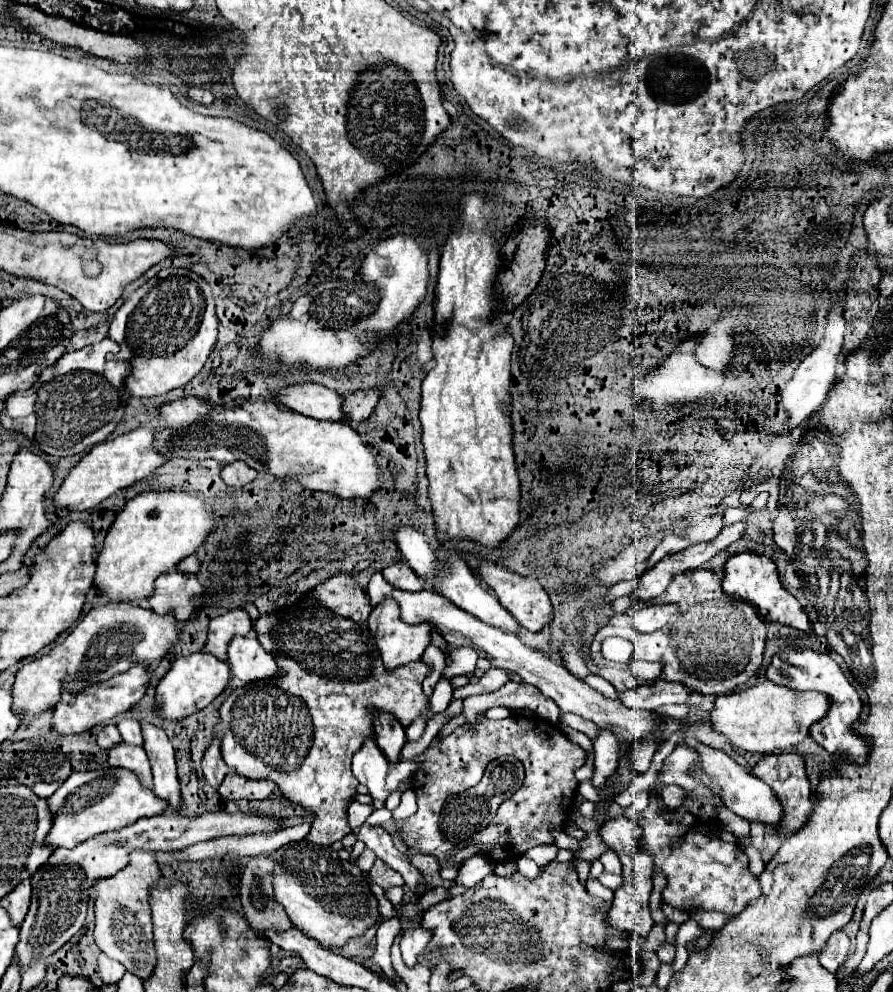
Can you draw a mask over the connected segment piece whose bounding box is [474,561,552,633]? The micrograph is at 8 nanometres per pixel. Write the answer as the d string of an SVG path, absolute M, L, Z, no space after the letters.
M478 561L474 573L478 575L478 579L488 585L488 589L492 589L500 601L500 605L504 609L508 609L512 613L512 617L528 631L540 631L544 625L550 623L552 619L552 605L550 605L550 599L548 599L548 593L544 591L544 587L532 579L532 577L524 577L508 567L502 567L502 565L496 565L496 563L486 563L486 561Z

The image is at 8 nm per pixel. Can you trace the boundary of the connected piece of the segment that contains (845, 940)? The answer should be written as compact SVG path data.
M844 931L832 933L826 947L820 951L820 965L826 967L830 973L836 973L838 967L846 961L850 951L850 937Z

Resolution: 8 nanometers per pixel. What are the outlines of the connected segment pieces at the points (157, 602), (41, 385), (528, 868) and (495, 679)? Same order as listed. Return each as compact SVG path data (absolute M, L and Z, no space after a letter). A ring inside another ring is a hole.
M174 571L168 577L160 577L154 593L148 597L148 603L154 613L172 613L176 619L190 619L194 613L190 597L200 591L202 587L196 581L196 575Z
M102 339L78 351L64 353L54 365L44 369L32 389L22 395L36 395L36 409L26 417L14 419L12 427L28 435L34 445L52 457L70 457L86 453L102 443L122 421L128 405L126 377L130 363L118 359L120 347L112 339Z
M520 857L516 861L518 872L521 873L526 879L530 879L530 881L534 881L538 875L540 875L540 867L531 859Z
M488 669L476 683L468 683L460 689L454 691L454 699L466 699L470 695L480 695L480 693L492 693L498 687L502 687L504 683L510 681L510 673L506 669Z

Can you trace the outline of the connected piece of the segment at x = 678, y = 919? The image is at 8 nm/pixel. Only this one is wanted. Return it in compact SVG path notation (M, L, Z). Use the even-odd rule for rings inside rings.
M662 903L662 911L664 911L664 915L666 915L666 919L668 919L670 923L684 923L684 921L688 919L688 913L686 913L686 911L674 909L674 907L666 905L666 903Z

